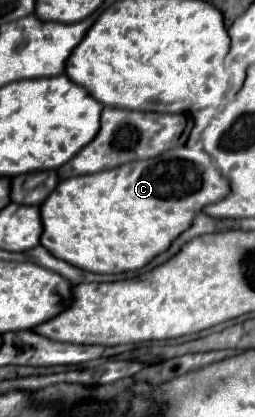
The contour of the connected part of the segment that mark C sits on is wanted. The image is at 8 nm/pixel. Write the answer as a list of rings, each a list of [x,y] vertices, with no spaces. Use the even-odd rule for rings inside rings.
[[[173,148],[151,160],[137,160],[113,170],[97,174],[73,176],[61,180],[57,190],[41,204],[43,234],[41,244],[59,260],[65,260],[85,272],[97,274],[121,274],[143,268],[151,258],[165,252],[171,242],[185,232],[195,214],[203,206],[219,202],[229,194],[227,178],[217,170],[213,158],[203,148]]]

